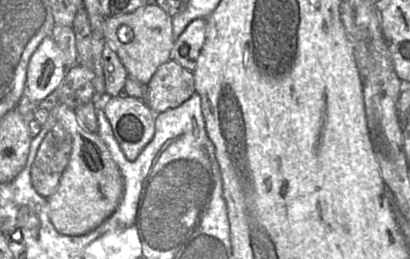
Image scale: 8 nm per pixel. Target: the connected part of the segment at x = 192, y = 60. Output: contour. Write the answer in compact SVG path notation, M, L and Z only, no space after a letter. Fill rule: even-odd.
M205 18L191 21L184 32L175 40L170 58L193 72L206 40L206 31L207 20Z

